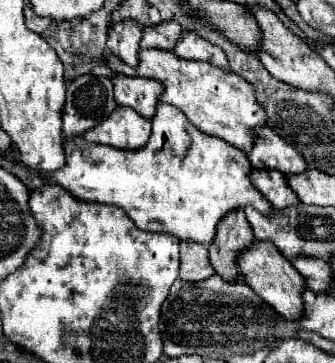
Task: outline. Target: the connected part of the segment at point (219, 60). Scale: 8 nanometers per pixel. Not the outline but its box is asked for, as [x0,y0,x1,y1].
[174,31,228,67]

